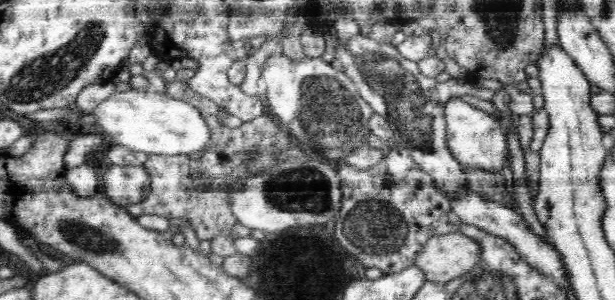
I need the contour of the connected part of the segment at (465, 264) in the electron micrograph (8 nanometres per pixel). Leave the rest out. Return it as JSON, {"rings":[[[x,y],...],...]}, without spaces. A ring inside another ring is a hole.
{"rings":[[[457,232],[430,237],[417,253],[414,263],[423,271],[427,282],[443,284],[450,281],[451,278],[463,276],[466,272],[473,270],[480,260],[480,246],[466,235]]]}

